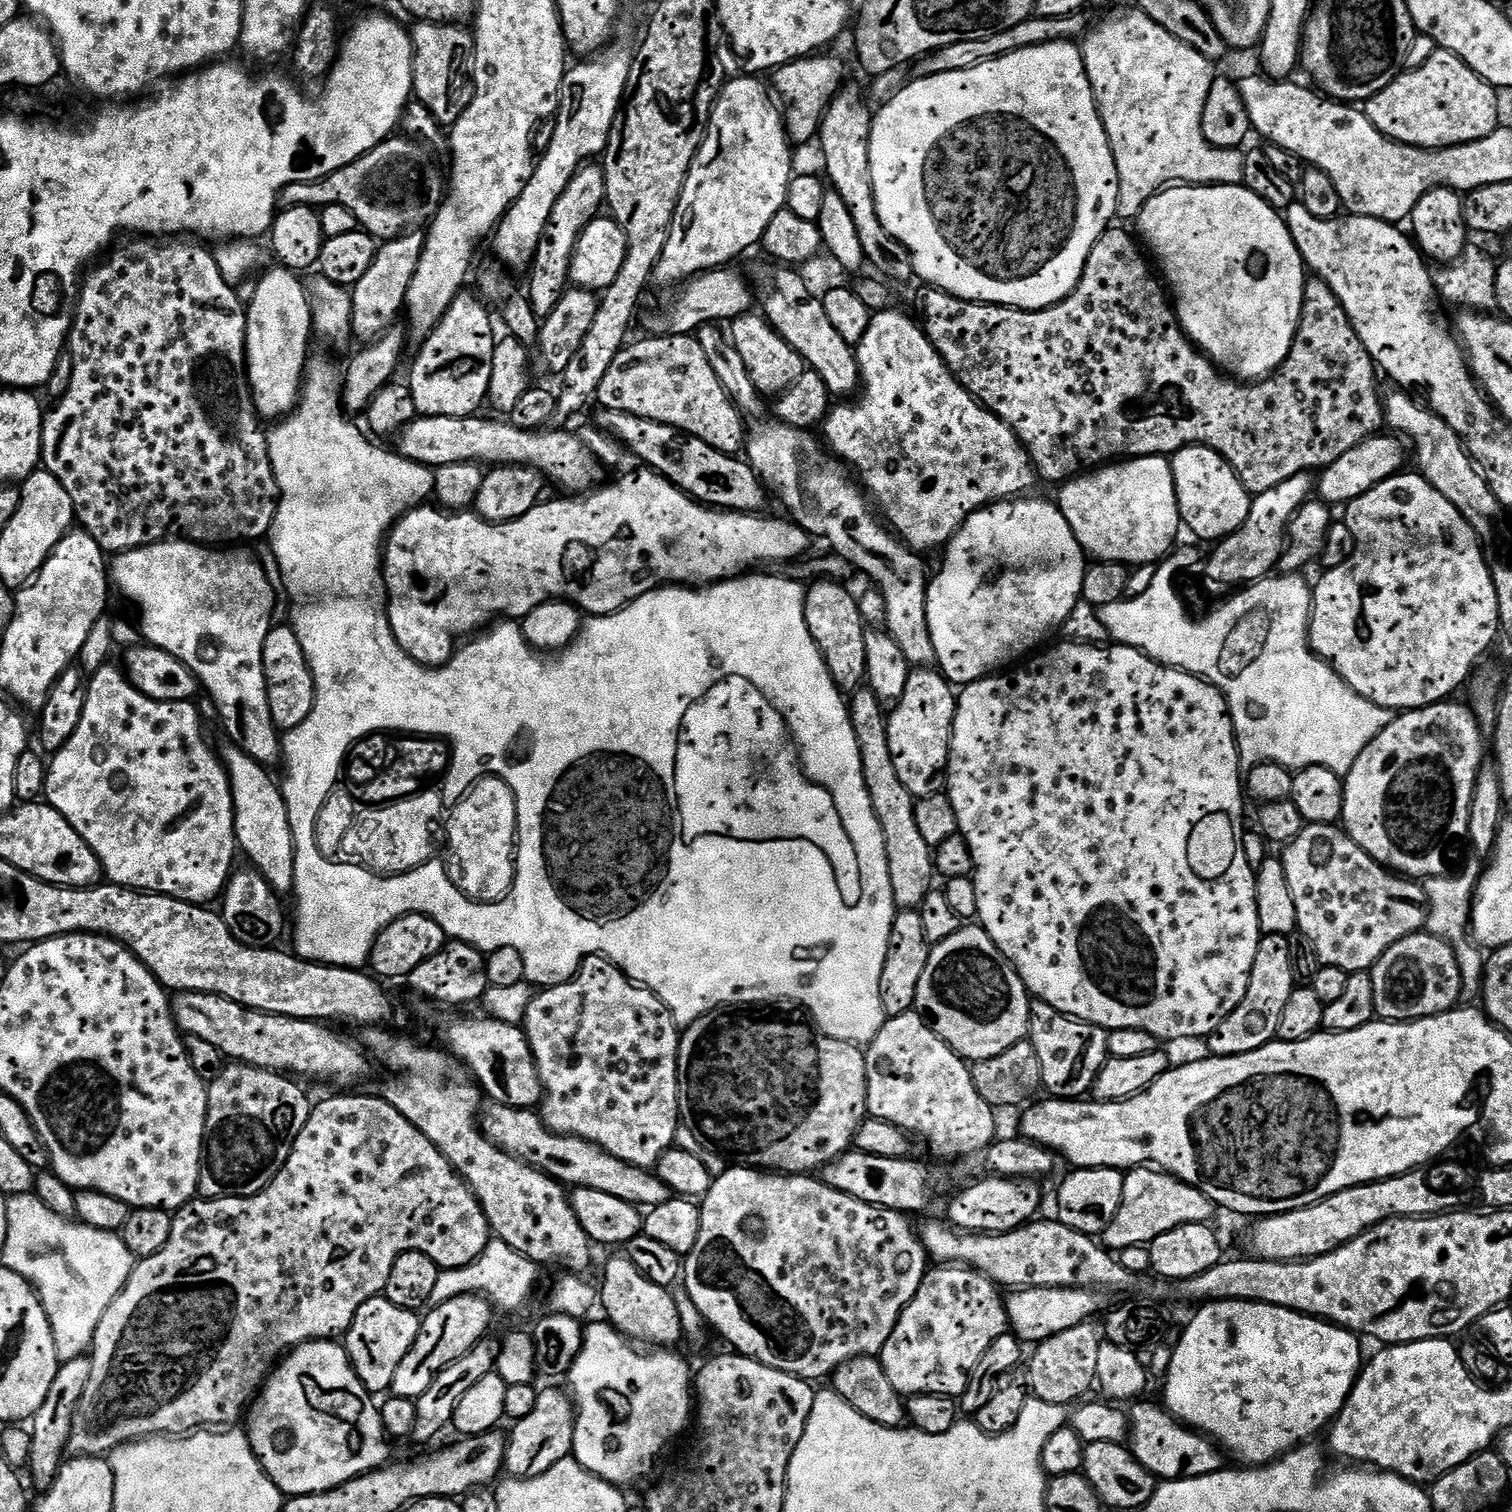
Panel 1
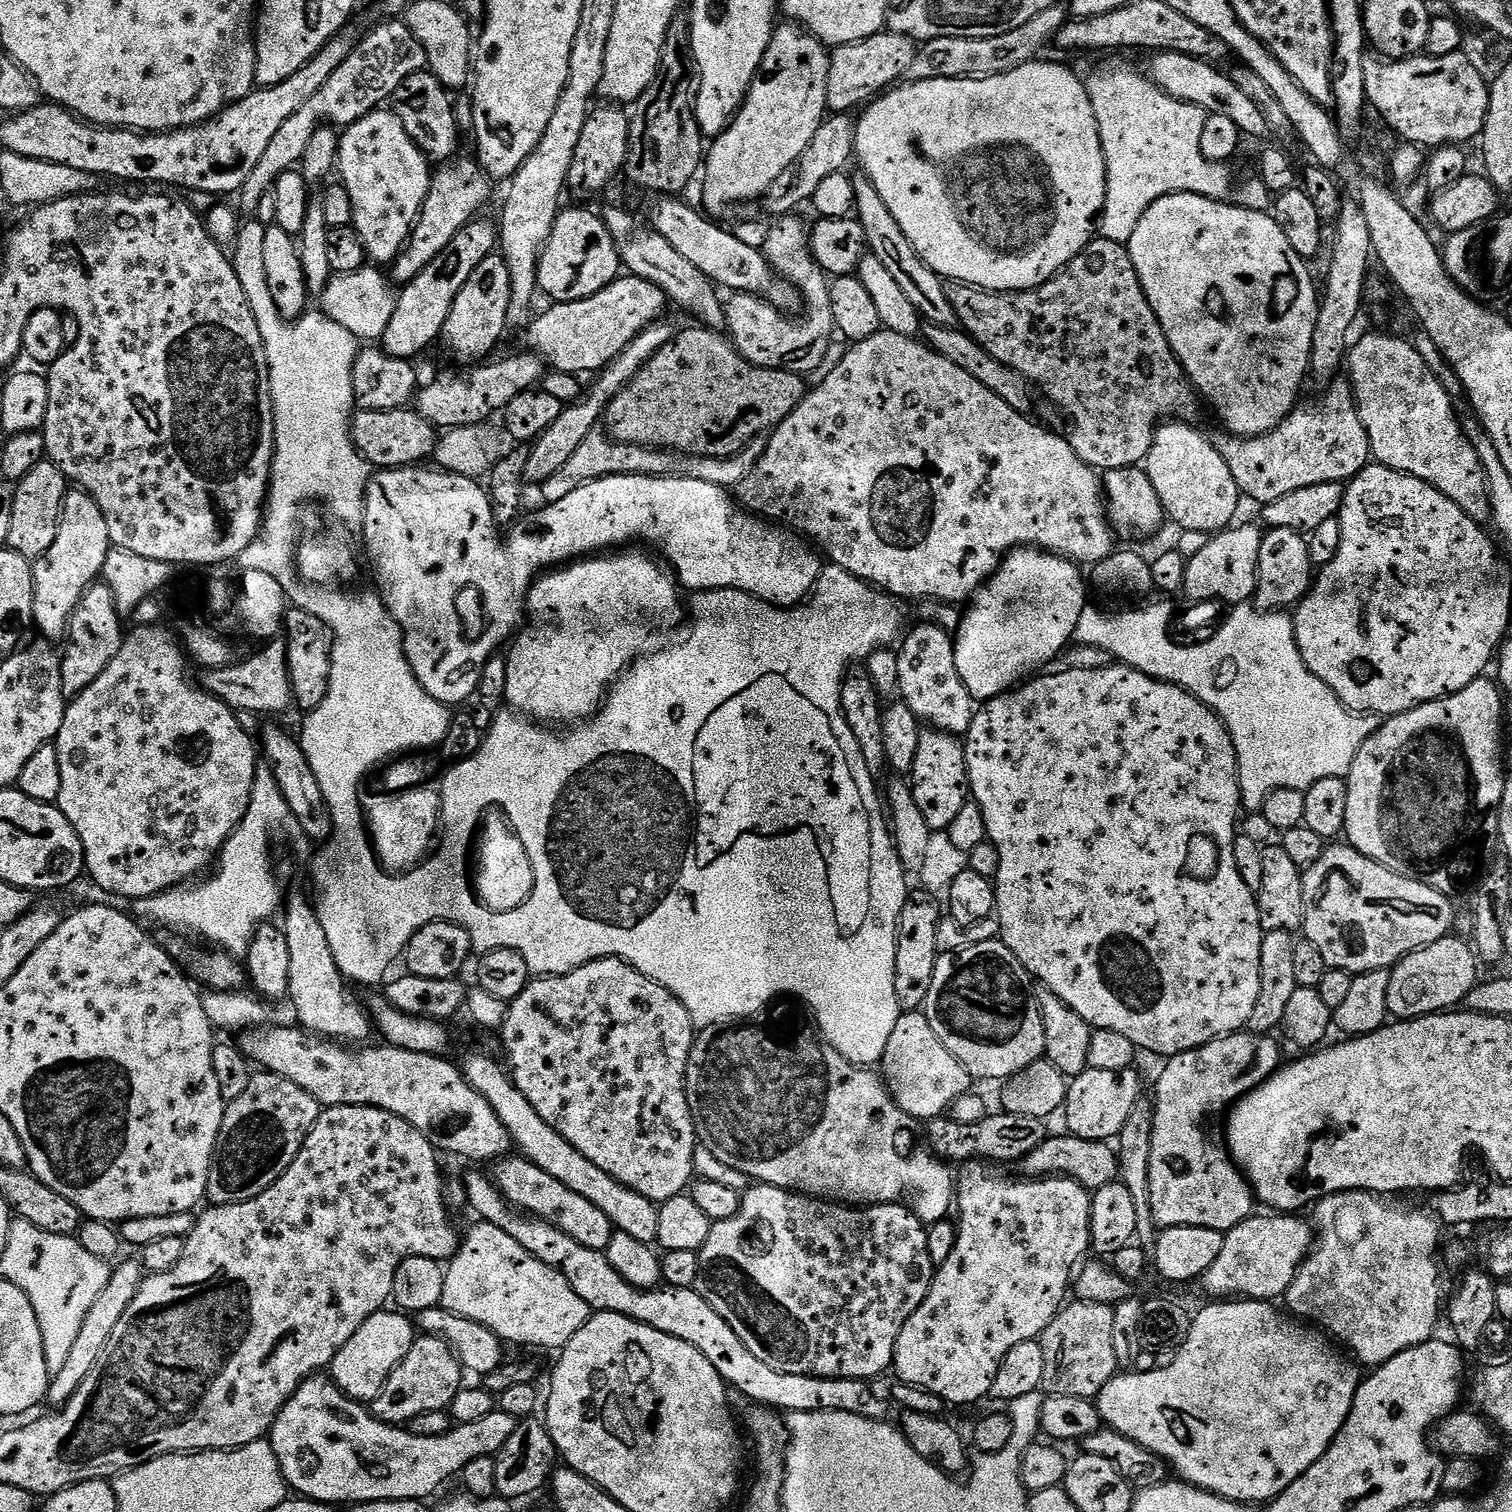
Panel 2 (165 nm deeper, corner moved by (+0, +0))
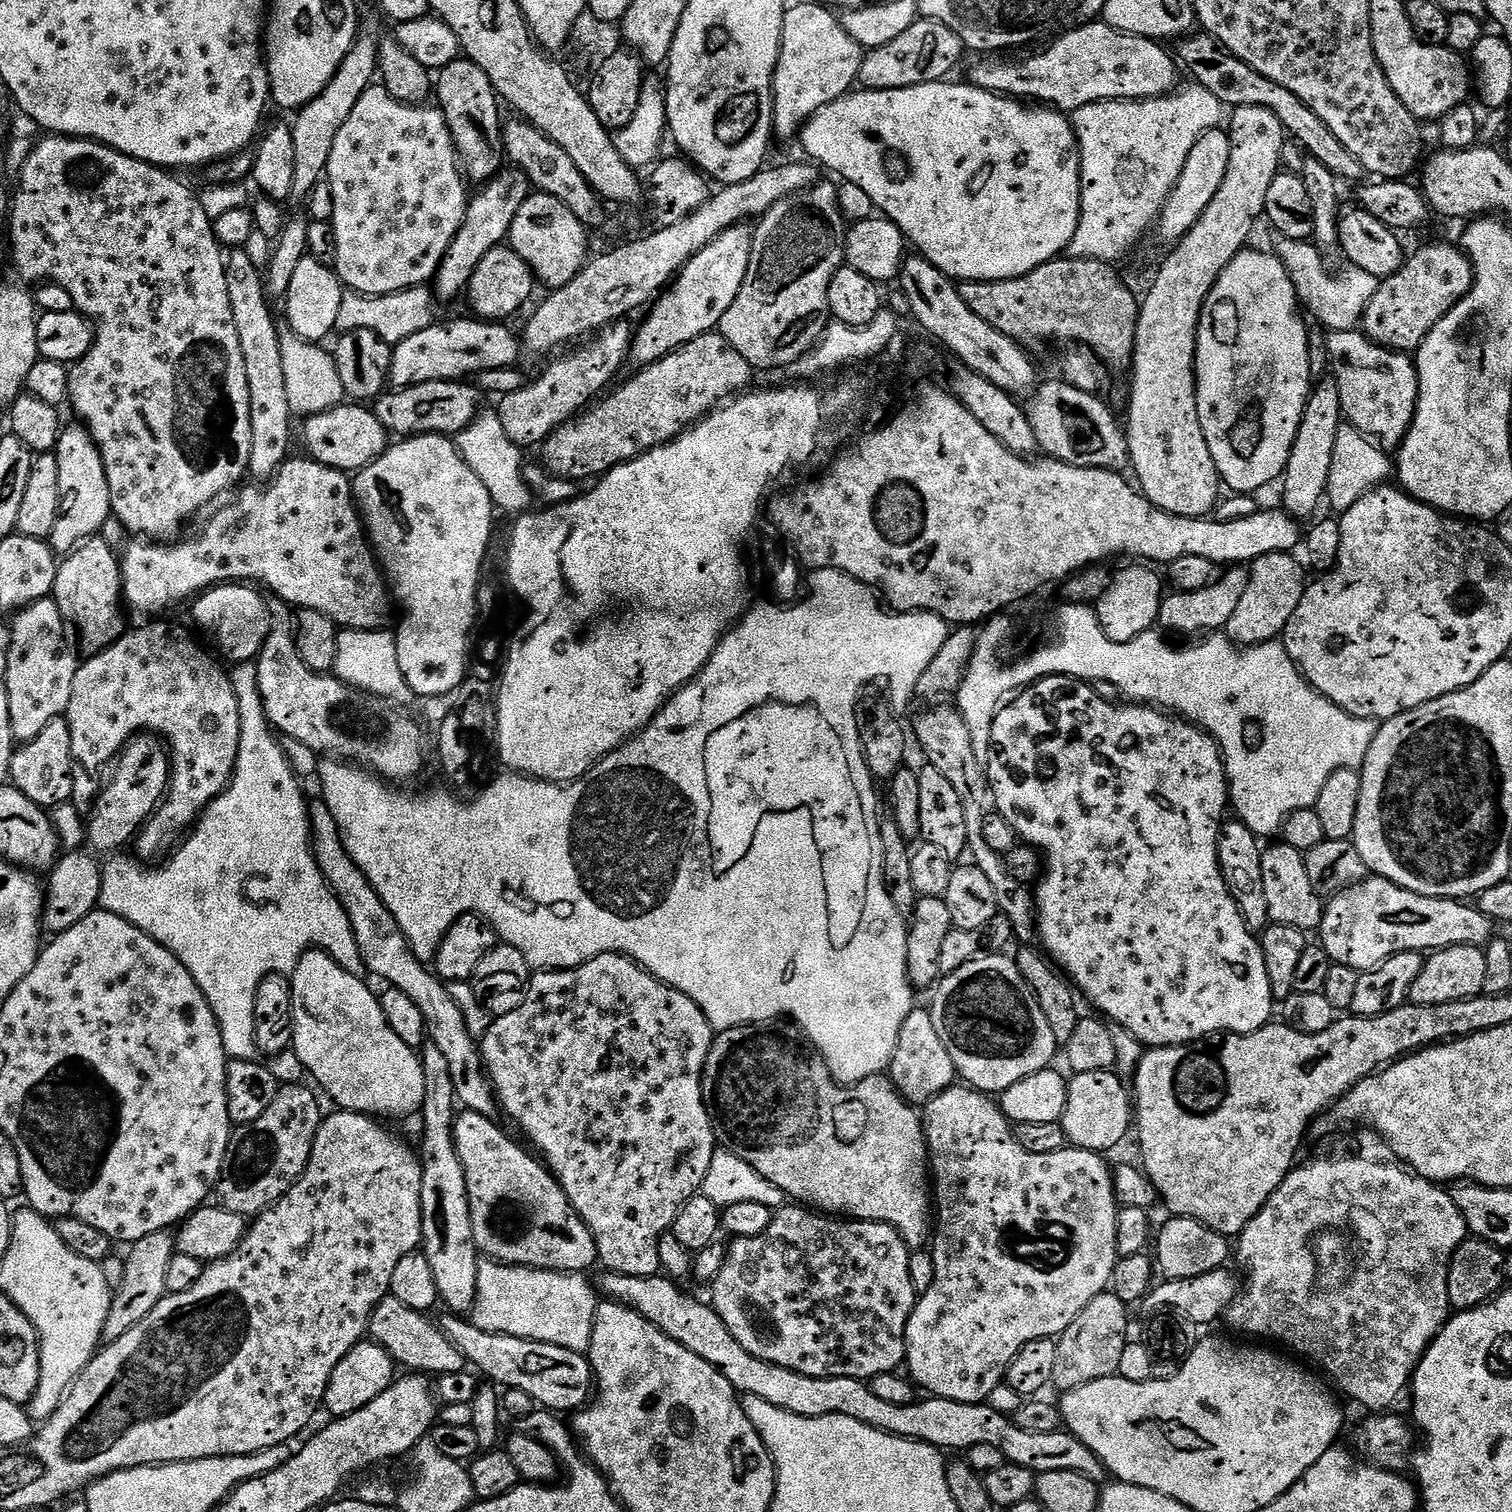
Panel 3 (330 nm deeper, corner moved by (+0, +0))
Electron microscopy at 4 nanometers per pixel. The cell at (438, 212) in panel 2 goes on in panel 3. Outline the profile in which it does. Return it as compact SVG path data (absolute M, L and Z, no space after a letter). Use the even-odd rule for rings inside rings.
M467 58L450 62L435 73L434 100L446 118L446 126L452 135L457 157L464 162L472 160L466 164L467 179L473 185L476 183L476 186L491 180L501 168L505 167L506 157L501 140L502 104L485 70Z

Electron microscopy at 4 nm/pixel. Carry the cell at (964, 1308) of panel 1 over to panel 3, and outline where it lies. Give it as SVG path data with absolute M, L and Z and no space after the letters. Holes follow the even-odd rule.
M953 1086L928 1101L922 1112L924 1133L928 1143L928 1162L930 1165L930 1184L934 1189L934 1235L930 1240L930 1251L934 1258L934 1286L919 1293L910 1322L906 1326L904 1354L907 1375L917 1389L925 1388L929 1397L950 1402L983 1404L988 1395L995 1393L1005 1383L1010 1362L1026 1346L1038 1338L1058 1338L1094 1302L1094 1298L1109 1291L1114 1266L1118 1259L1118 1214L1121 1207L1116 1203L1114 1172L1103 1155L1087 1152L1084 1148L1071 1146L1054 1154L1030 1154L1026 1146L1018 1142L1013 1125L1010 1123L999 1103L991 1095L976 1091L971 1086Z

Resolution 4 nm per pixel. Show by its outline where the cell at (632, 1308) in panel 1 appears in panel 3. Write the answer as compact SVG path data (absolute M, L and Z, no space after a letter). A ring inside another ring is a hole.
M603 952L601 956L595 956L592 960L587 960L584 964L579 964L577 968L562 968L559 970L540 970L535 973L528 981L528 993L522 1002L522 1006L518 1006L518 1010L510 1010L510 1014L498 1016L493 1019L492 1024L488 1027L488 1031L484 1033L479 1041L478 1047L480 1056L483 1060L484 1071L491 1083L497 1105L504 1110L505 1114L524 1131L524 1136L541 1152L543 1163L547 1165L553 1176L559 1179L561 1186L564 1188L566 1198L572 1203L572 1209L584 1219L584 1225L592 1230L592 1237L596 1240L596 1254L601 1265L609 1272L618 1274L626 1274L627 1276L654 1276L661 1271L660 1267L660 1248L661 1240L671 1229L674 1218L678 1218L678 1214L682 1210L684 1203L694 1195L697 1195L703 1189L704 1179L706 1178L706 1170L710 1170L710 1158L714 1158L718 1147L716 1132L712 1128L712 1119L708 1113L708 1108L704 1104L704 1067L706 1066L706 1058L712 1049L712 1041L714 1039L714 1030L710 1026L710 1022L706 1018L706 1014L702 1014L702 1010L691 1000L686 998L686 994L682 994L678 990L674 990L670 985L663 984L657 976L651 976L646 969L641 968L631 956L622 956L618 952Z

